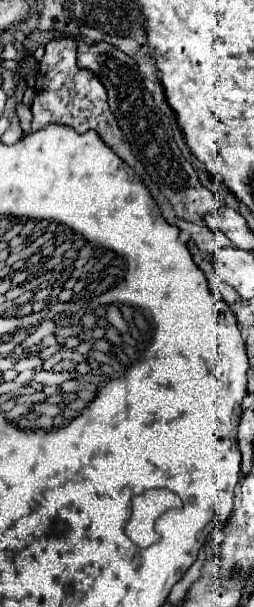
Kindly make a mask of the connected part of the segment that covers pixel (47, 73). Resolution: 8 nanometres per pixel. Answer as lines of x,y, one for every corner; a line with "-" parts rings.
57,38
47,42
45,56
39,62
39,72
35,78
35,100
31,104
33,112
33,130
41,130
45,124
57,122
57,124
69,124
77,132
97,130
107,146
111,146
119,158
123,158
133,170
139,170
139,160
133,156
131,144
125,140
125,134
121,132
117,118
111,114
107,104
107,92
103,84
97,80
97,76
89,70
81,70
77,66
77,46
71,38

